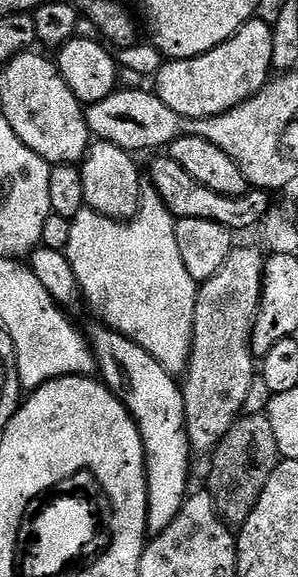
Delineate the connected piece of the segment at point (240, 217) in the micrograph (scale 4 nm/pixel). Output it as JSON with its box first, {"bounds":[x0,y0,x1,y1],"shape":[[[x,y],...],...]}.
{"bounds":[147,153,275,231],"shape":[[[167,153],[158,154],[147,167],[148,182],[163,197],[163,205],[172,213],[174,219],[198,219],[199,221],[215,221],[228,231],[237,231],[247,227],[256,228],[264,217],[275,206],[274,196],[260,189],[250,189],[239,197],[227,197],[223,193],[215,193],[215,189],[207,189],[207,185],[199,185],[179,161],[175,161]]]}

